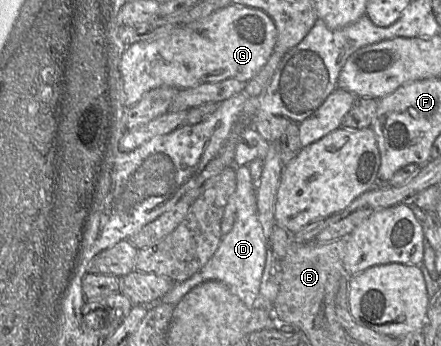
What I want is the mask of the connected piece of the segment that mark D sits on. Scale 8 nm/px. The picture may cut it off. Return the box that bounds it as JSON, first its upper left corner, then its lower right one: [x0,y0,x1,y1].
[135,166,267,310]

